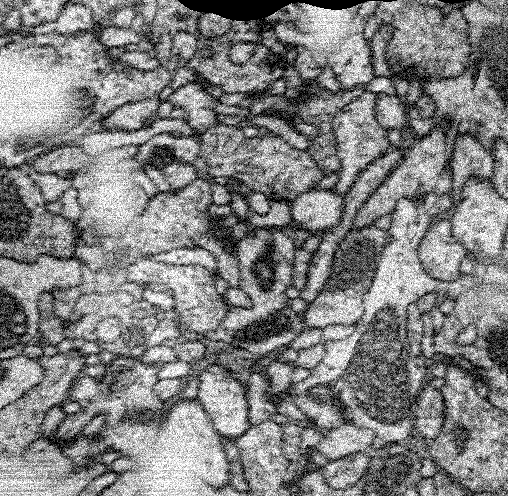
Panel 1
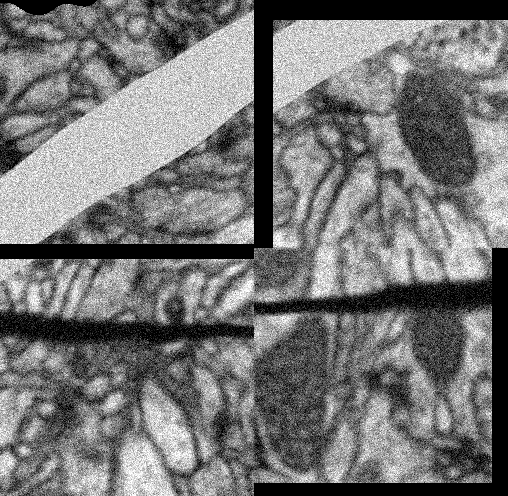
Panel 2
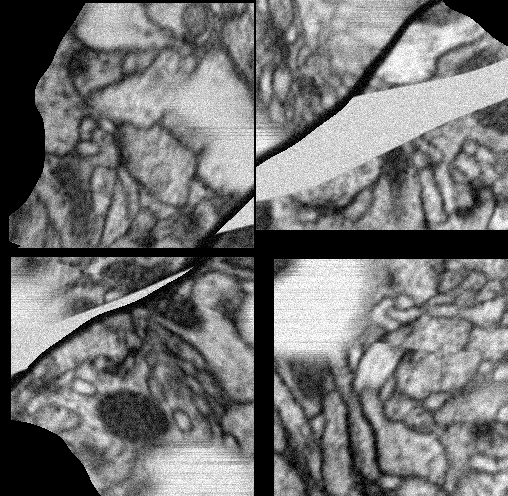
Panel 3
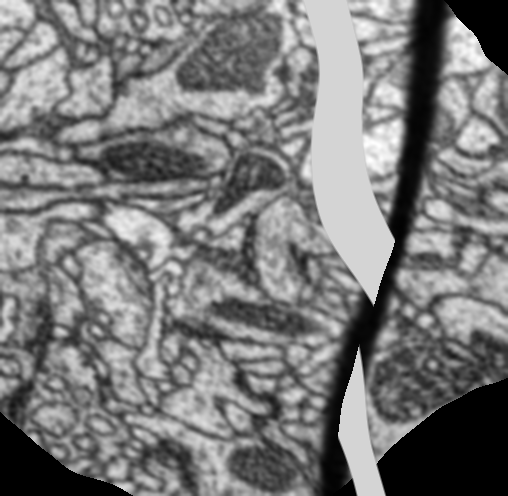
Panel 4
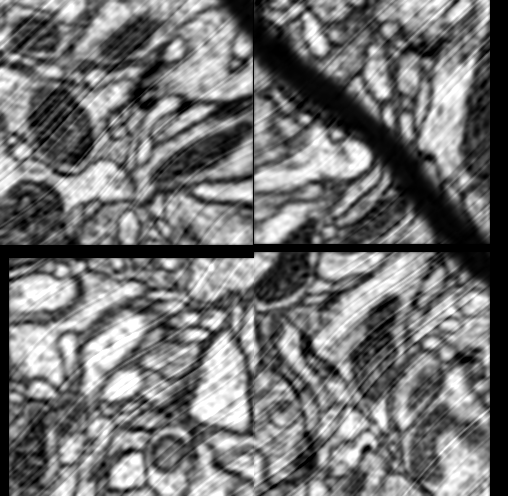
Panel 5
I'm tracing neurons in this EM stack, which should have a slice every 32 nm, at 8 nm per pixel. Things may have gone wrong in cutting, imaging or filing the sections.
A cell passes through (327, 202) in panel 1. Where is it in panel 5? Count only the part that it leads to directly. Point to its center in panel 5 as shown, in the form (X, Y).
(319, 160)

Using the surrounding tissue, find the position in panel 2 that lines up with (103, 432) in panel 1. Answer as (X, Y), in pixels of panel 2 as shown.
(58, 478)

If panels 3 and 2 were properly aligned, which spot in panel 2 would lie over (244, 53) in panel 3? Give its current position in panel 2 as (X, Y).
(95, 468)

